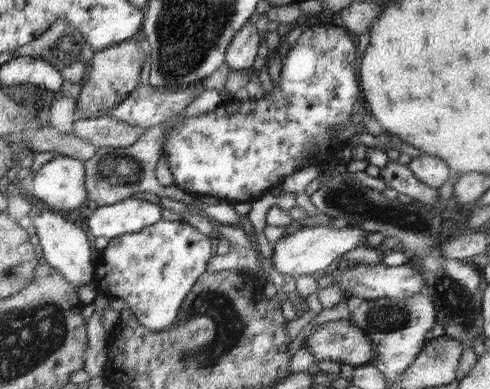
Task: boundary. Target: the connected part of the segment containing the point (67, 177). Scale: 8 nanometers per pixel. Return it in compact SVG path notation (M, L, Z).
M61 155L36 171L32 180L35 201L58 212L75 210L86 200L84 164Z

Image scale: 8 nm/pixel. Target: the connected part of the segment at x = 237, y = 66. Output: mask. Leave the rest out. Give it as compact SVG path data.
M246 24L234 35L225 54L225 62L232 70L244 70L252 66L258 54L258 32L254 25Z

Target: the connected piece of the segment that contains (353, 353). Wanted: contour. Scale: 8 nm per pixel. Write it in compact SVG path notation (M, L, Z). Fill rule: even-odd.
M350 320L328 321L312 330L302 348L310 349L317 361L330 359L357 367L372 365L377 356L373 340Z

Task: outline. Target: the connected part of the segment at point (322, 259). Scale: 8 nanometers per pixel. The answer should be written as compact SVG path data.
M344 224L304 227L294 234L282 236L280 240L272 244L274 249L272 264L277 272L288 276L322 276L338 256L358 247L368 246L367 238L367 232L364 229Z

